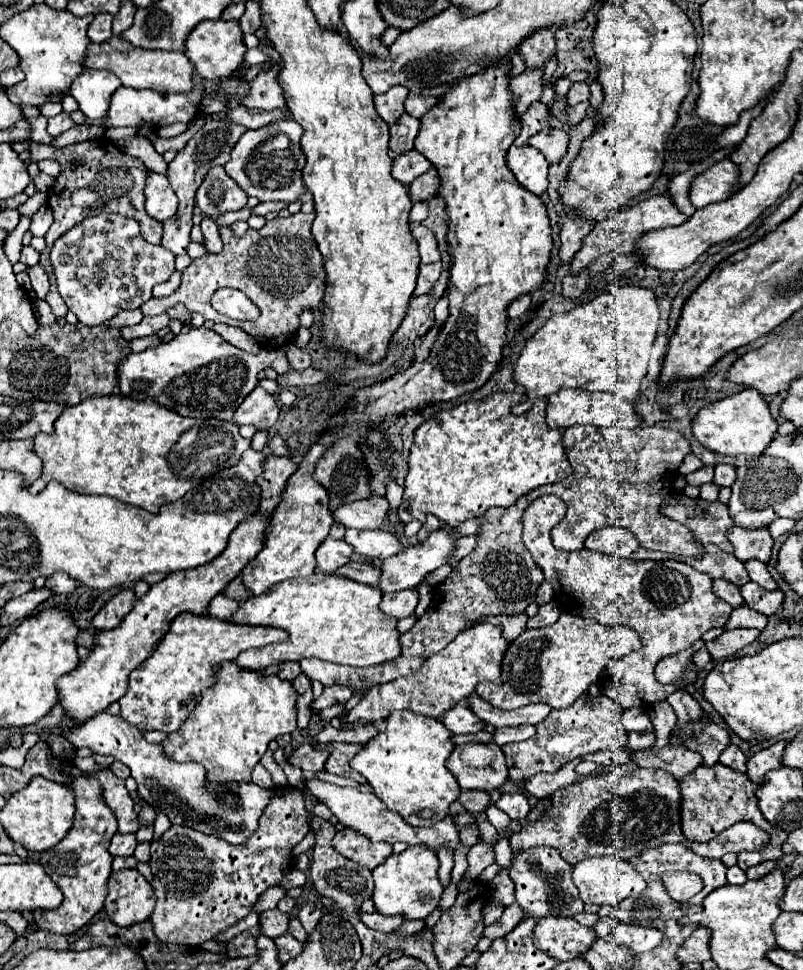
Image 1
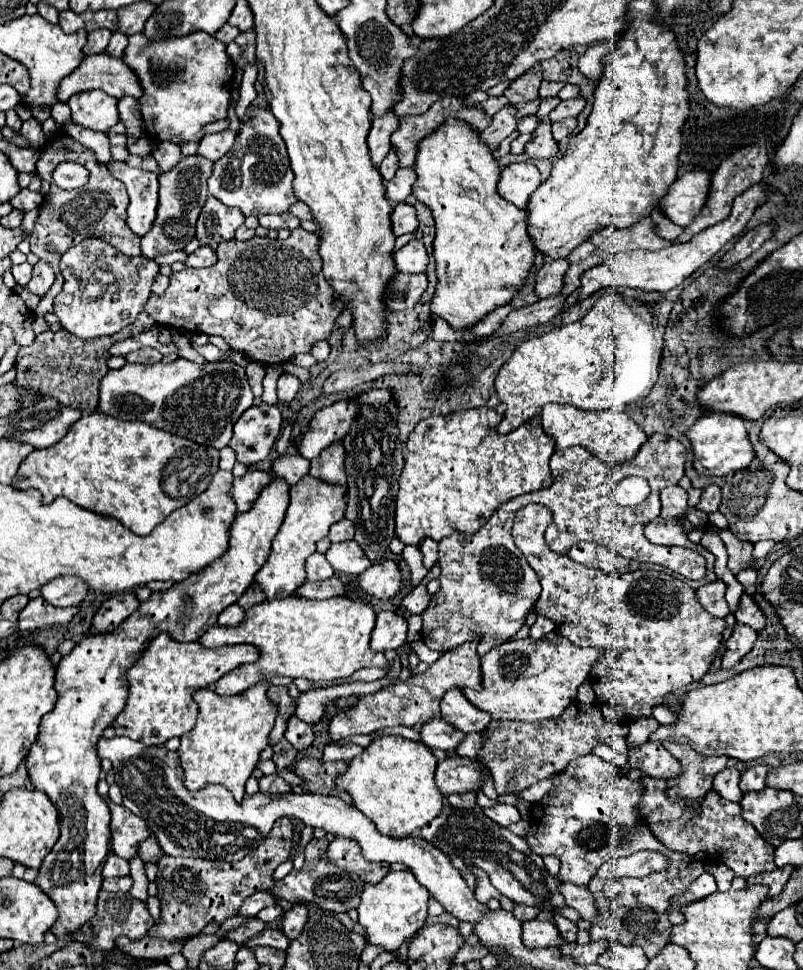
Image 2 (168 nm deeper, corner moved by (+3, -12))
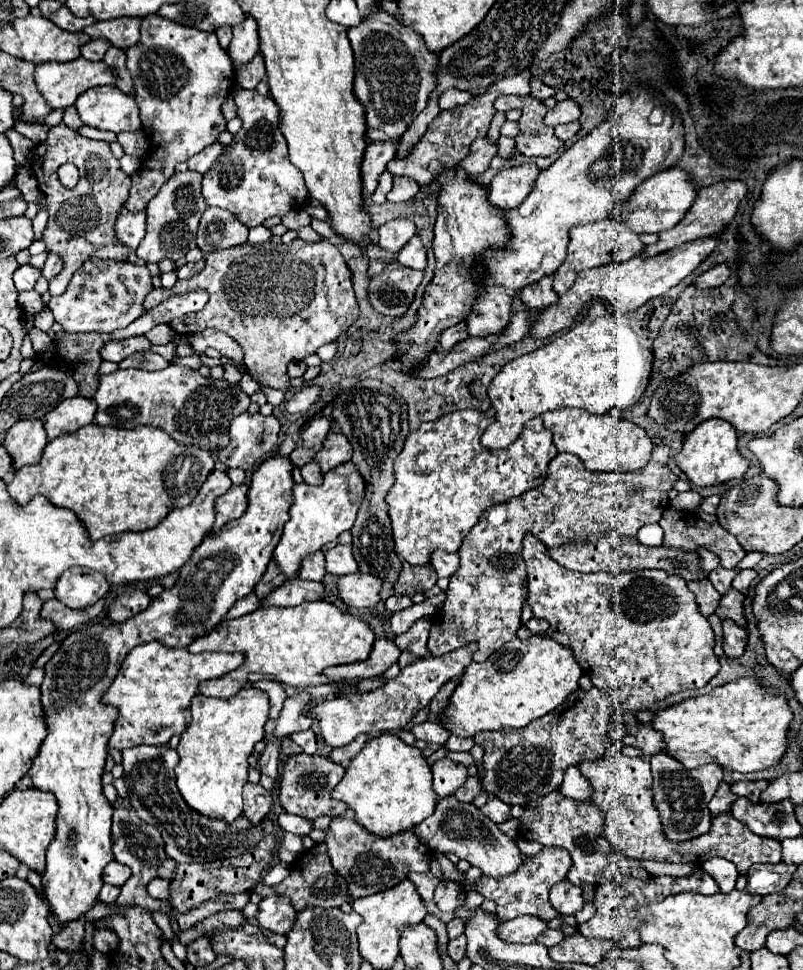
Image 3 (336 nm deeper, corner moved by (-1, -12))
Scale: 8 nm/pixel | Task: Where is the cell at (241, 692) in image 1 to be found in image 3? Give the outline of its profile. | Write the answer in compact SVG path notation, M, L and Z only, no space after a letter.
M253 687L241 689L229 699L211 699L197 693L189 711L191 721L175 749L179 753L175 767L179 793L193 811L211 819L223 819L229 825L243 811L241 791L247 783L247 757L253 753L253 745L263 739L263 725L269 719L269 699Z

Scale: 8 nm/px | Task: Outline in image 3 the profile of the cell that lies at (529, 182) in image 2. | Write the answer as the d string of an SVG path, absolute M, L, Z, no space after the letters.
M523 163L517 167L501 169L489 185L489 203L499 209L513 209L531 193L539 175L535 163Z

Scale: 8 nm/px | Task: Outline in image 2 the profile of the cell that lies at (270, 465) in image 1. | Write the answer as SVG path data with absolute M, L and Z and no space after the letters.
M251 469L247 471L247 475L237 477L231 489L233 499L237 501L239 513L249 511L255 503L255 499L259 497L259 493L265 489L265 485L269 485L273 481L273 475L269 471L259 471L259 469Z

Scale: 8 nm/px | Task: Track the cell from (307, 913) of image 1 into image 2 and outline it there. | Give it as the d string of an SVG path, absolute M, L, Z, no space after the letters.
M297 903L293 905L289 911L283 913L281 917L281 929L283 933L293 941L295 937L299 937L303 933L303 927L307 923L307 907Z

